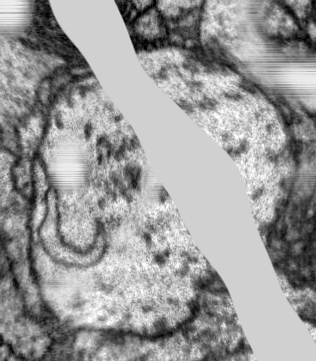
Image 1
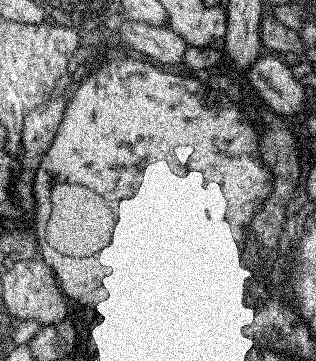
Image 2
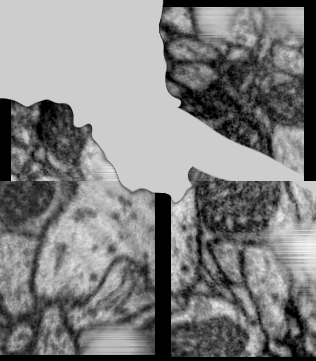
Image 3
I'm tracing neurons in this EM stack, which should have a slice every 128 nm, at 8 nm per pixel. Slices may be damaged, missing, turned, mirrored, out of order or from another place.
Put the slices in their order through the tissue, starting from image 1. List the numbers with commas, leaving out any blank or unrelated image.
1, 2, 3

